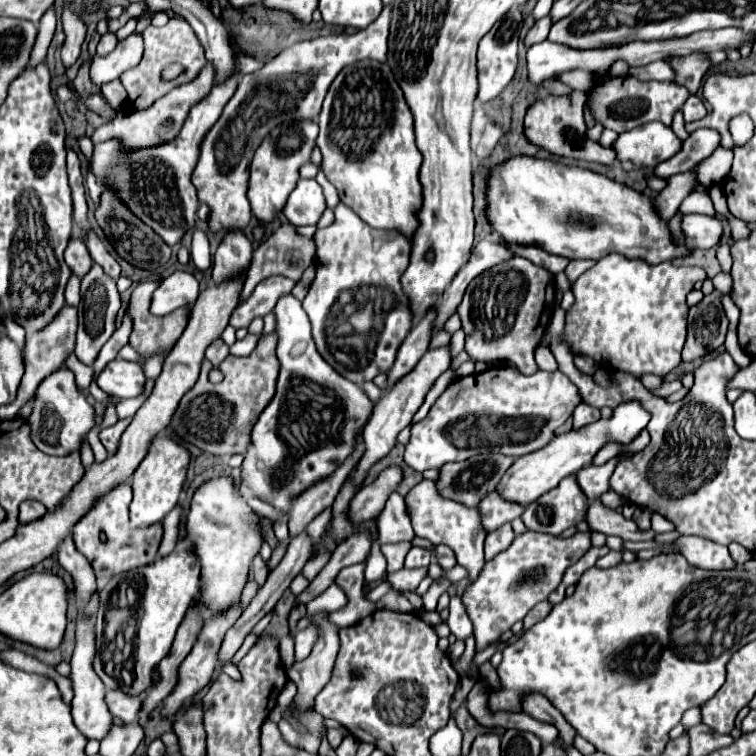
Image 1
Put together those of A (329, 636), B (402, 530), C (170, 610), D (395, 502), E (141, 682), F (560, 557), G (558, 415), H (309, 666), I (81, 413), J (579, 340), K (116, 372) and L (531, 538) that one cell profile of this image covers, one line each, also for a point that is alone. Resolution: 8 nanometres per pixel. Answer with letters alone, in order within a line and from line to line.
A H
B D
C E
F L
G
I
J
K

